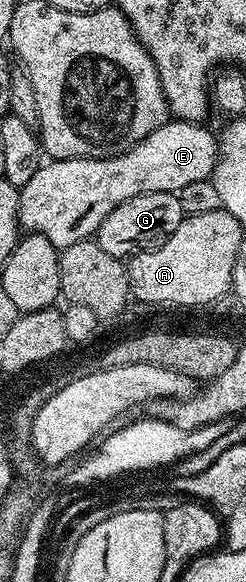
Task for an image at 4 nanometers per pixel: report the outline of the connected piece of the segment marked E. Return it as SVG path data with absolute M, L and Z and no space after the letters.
M173 119L147 137L136 140L130 151L110 159L86 157L42 162L39 173L19 188L17 222L26 232L47 237L53 247L70 247L75 241L96 236L103 217L107 217L115 205L131 201L131 197L156 191L177 193L193 181L209 179L217 164L218 142L218 136L212 135L205 125Z

